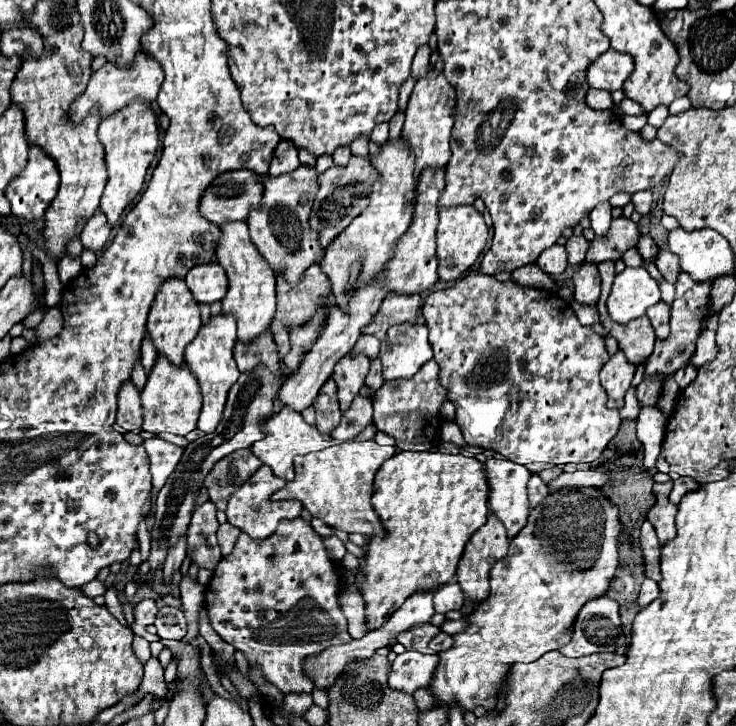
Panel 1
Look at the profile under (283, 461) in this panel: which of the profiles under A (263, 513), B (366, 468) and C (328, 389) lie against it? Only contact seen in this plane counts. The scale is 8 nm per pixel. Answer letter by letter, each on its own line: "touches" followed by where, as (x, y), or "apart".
A: touches (274, 472)
B: touches (309, 453)
C: touches (320, 432)

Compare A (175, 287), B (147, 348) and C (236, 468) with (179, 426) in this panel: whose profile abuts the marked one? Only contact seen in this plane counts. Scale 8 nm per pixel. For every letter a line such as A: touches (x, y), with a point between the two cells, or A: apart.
A: touches (170, 362)
B: touches (153, 365)
C: apart

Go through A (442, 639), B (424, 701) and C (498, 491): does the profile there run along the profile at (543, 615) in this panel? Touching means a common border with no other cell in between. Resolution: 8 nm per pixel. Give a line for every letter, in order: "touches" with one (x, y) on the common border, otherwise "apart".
A: touches (449, 647)
B: touches (434, 695)
C: touches (524, 526)

